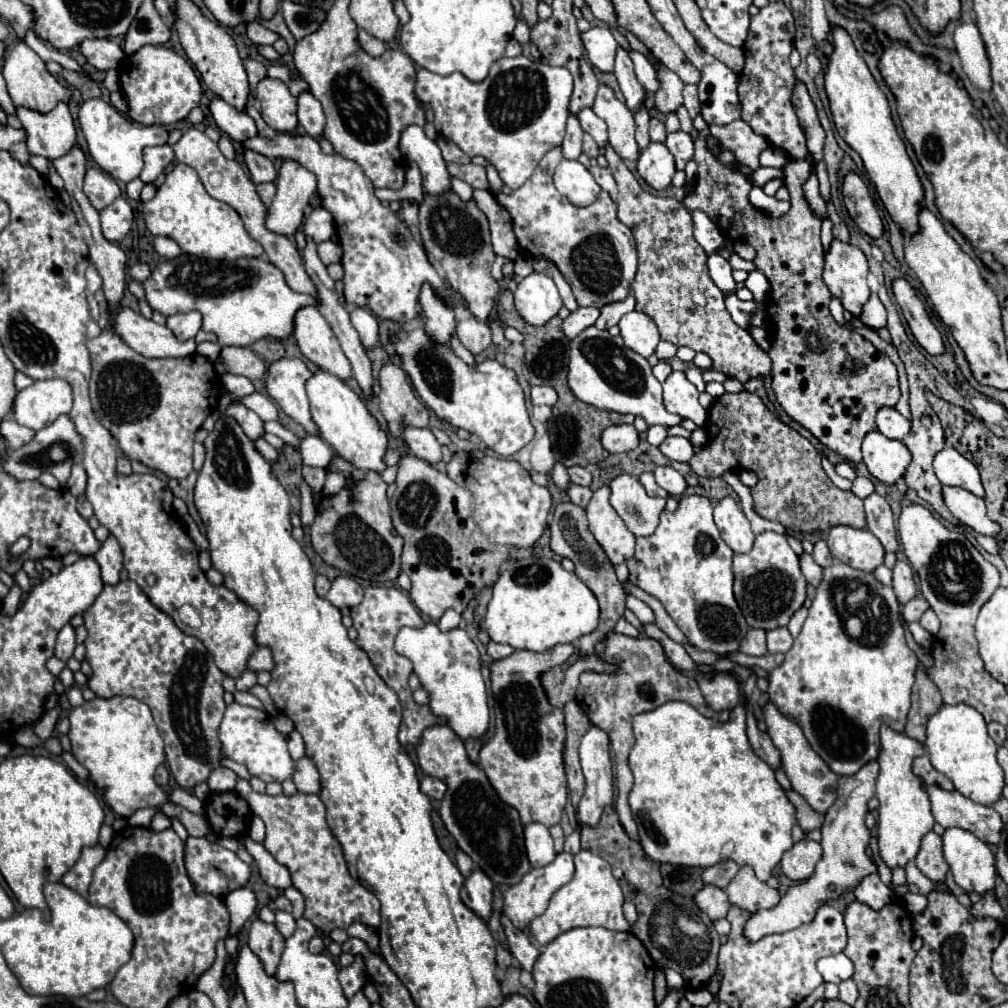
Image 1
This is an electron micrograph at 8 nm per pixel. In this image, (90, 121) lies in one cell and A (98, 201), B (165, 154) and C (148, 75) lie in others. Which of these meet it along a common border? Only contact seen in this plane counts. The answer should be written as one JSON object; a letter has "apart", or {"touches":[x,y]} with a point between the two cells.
{"A":{"touches":[108,173]},"B":{"touches":[142,155]},"C":{"touches":[141,123]}}

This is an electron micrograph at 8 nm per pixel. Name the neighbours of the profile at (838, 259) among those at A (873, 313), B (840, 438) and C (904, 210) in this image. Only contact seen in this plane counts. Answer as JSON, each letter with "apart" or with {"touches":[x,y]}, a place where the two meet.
{"A":{"touches":[863,305]},"B":{"touches":[822,276]},"C":"apart"}

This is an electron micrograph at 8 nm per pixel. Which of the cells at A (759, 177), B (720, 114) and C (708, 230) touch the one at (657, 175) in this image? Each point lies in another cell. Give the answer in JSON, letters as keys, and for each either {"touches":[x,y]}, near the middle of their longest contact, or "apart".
{"A":"apart","B":"apart","C":"apart"}

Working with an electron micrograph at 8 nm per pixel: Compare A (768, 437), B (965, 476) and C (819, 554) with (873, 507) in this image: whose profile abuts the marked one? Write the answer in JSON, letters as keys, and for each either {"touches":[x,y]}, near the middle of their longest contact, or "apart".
{"A":{"touches":[865,514]},"B":"apart","C":"apart"}

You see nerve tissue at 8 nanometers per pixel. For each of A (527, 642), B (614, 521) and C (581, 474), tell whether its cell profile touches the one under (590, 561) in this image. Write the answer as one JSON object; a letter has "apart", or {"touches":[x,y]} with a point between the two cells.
{"A":{"touches":[597,602]},"B":{"touches":[596,538]},"C":"apart"}

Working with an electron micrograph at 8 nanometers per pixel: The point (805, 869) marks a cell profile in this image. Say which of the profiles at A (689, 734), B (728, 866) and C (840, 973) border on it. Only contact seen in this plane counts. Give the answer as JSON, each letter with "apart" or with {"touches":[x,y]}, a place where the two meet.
{"A":{"touches":[784,852]},"B":"apart","C":"apart"}

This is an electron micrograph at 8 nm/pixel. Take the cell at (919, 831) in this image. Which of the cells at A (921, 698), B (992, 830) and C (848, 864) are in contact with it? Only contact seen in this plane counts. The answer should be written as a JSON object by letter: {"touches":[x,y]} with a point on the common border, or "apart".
{"A":{"touches":[913,737]},"B":{"touches":[930,804]},"C":{"touches":[876,776]}}

